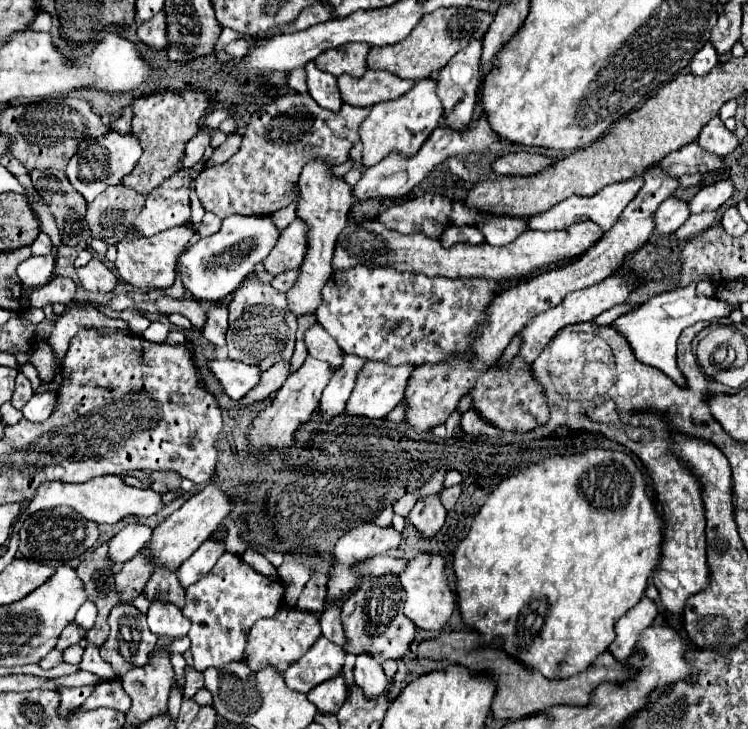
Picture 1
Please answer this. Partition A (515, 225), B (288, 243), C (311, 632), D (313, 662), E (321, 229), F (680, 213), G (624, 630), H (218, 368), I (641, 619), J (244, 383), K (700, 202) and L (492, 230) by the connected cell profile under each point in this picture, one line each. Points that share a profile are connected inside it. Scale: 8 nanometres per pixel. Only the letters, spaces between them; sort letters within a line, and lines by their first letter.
A L
B
C
D
E
F
G I
H J
K

